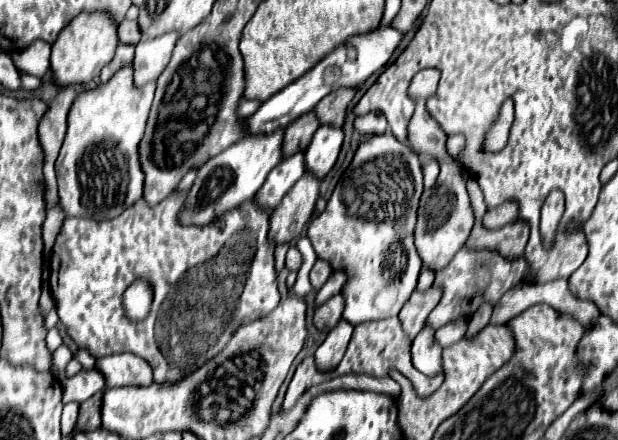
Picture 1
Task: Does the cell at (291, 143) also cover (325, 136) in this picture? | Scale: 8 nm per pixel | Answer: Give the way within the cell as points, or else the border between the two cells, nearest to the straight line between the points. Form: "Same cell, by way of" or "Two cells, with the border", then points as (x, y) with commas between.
Two cells, with the border (305, 150), (308, 148), (308, 145), (312, 142), (312, 139), (314, 138), (316, 131), (321, 127), (321, 124)

